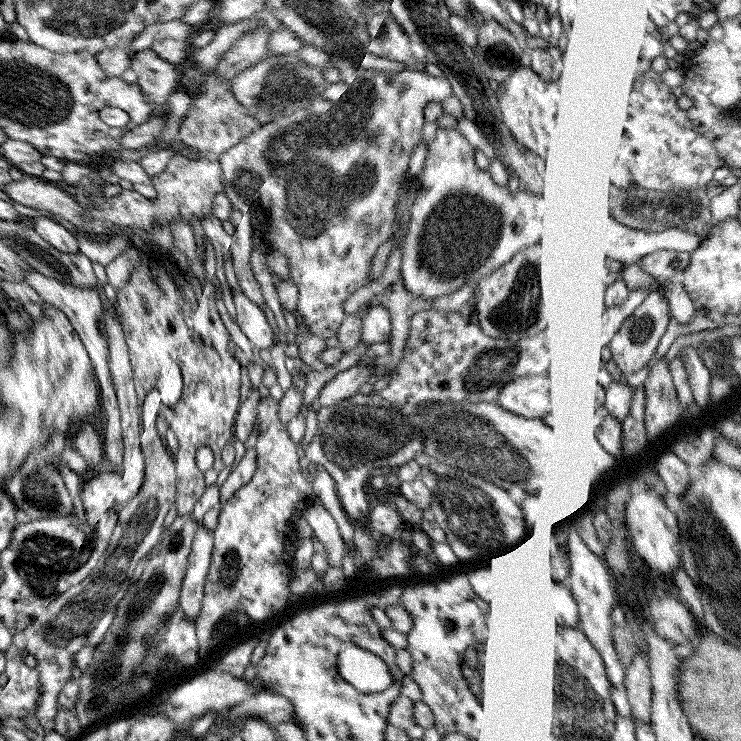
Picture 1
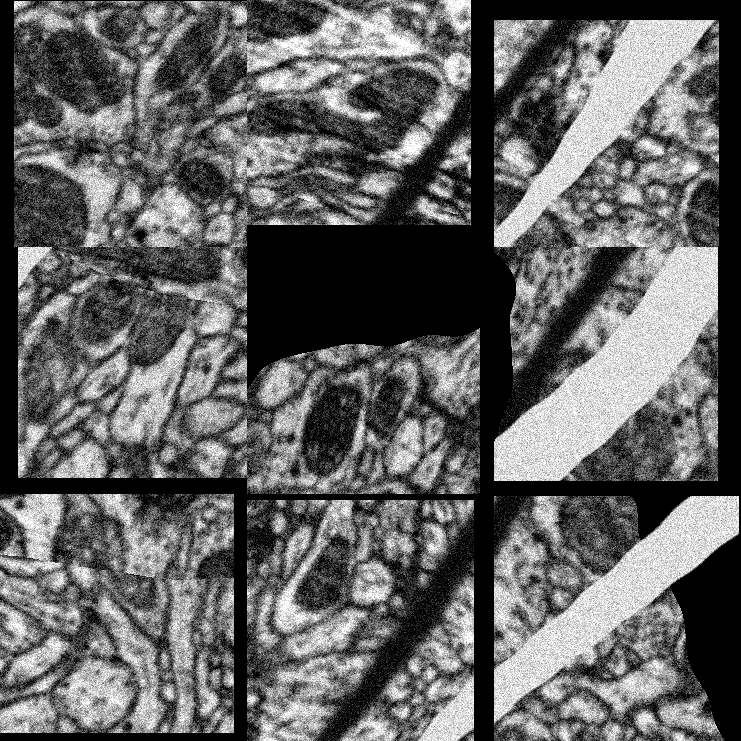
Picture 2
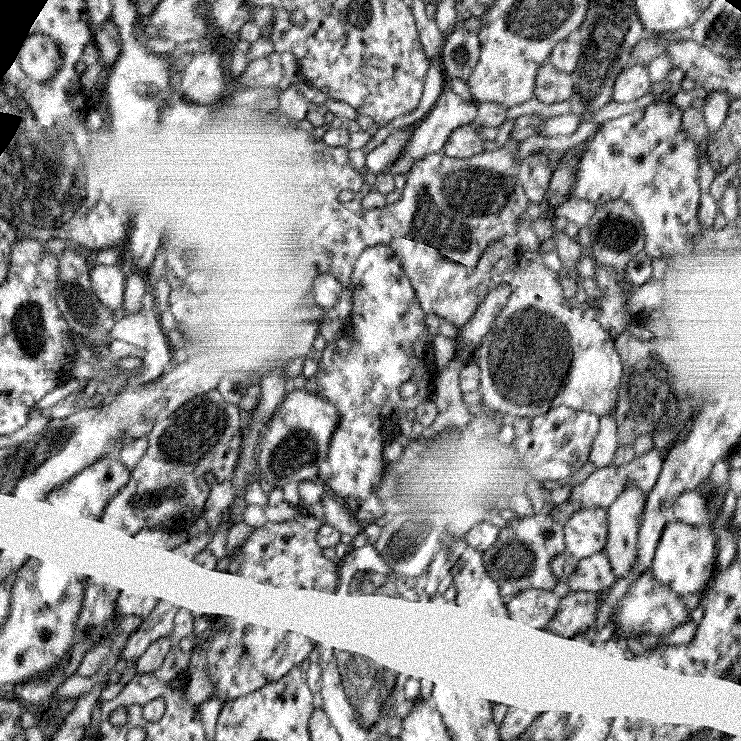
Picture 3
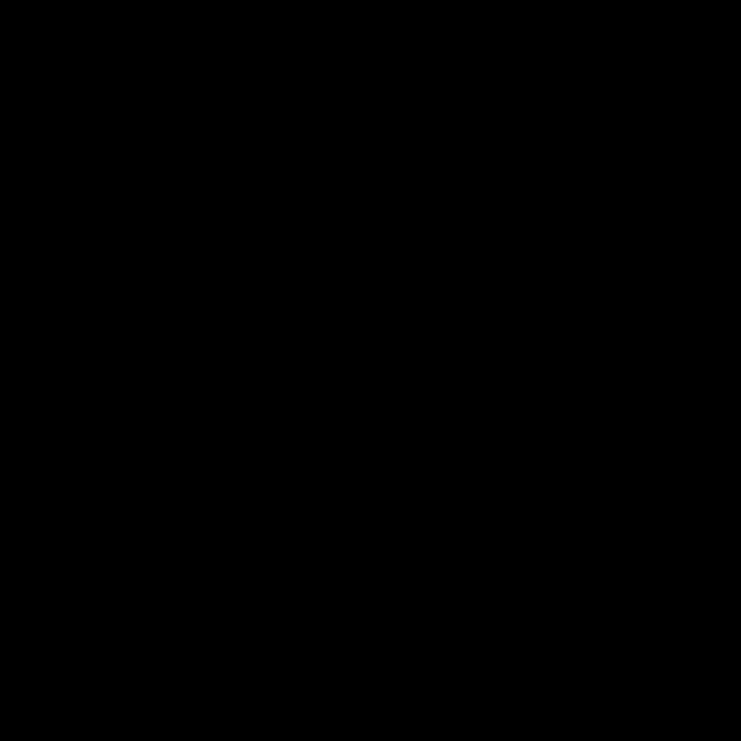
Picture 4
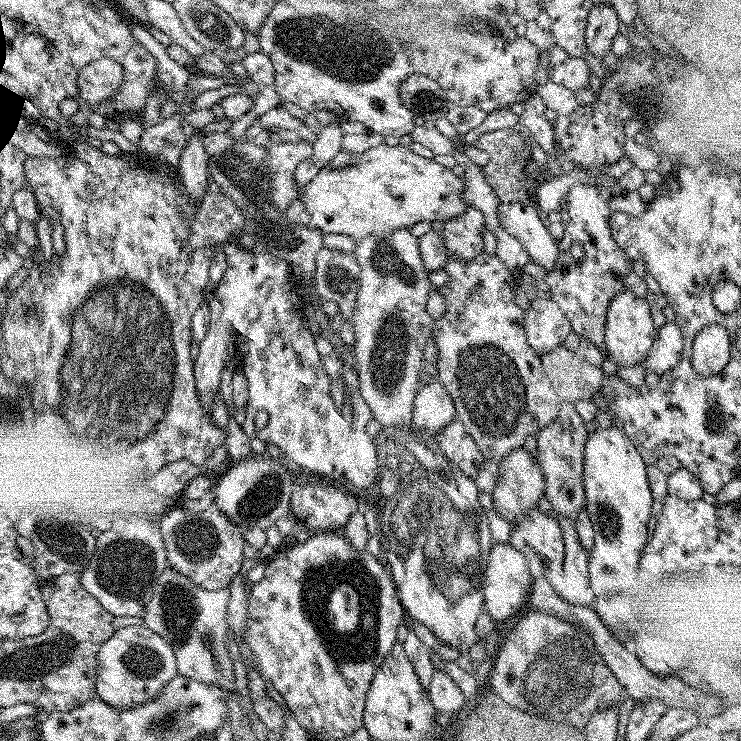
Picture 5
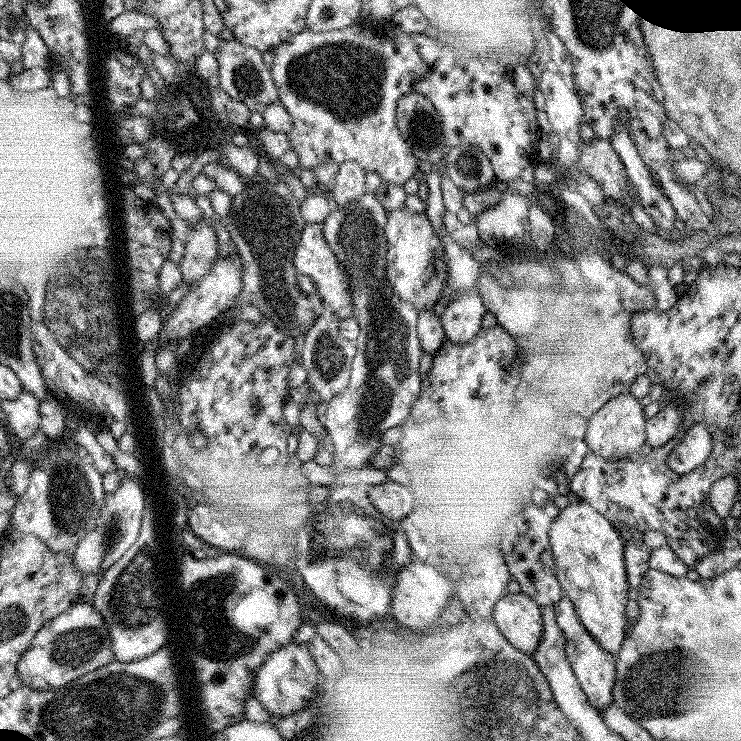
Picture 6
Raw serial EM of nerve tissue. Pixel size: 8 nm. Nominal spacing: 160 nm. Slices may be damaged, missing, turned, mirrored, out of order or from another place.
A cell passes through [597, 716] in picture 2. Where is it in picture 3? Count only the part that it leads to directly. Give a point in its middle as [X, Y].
[451, 111]

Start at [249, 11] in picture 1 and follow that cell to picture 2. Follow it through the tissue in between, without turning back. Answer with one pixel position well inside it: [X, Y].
[701, 715]

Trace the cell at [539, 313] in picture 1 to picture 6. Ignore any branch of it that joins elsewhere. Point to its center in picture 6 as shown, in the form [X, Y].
[462, 319]

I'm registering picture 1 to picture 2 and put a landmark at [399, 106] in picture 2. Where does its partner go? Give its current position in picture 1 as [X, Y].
[239, 532]

